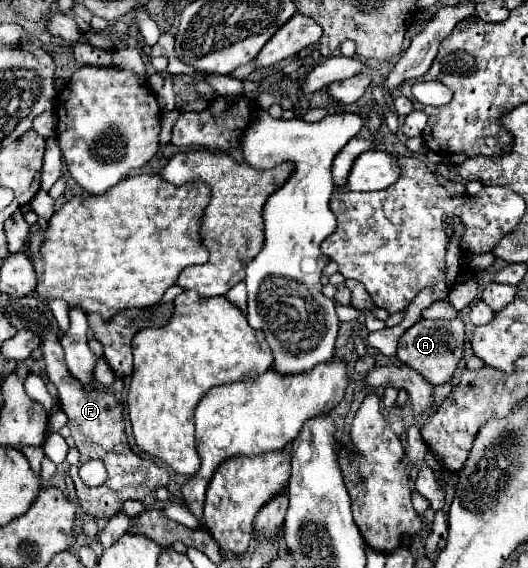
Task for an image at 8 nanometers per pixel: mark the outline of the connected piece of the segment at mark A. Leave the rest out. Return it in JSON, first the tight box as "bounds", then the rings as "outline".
{"bounds":[396,315,464,385],"outline":[[[460,315],[452,321],[428,321],[428,319],[420,319],[416,325],[412,325],[398,343],[398,351],[396,357],[406,363],[412,365],[412,369],[416,369],[418,373],[422,373],[432,385],[440,385],[452,379],[456,363],[460,361],[464,351],[464,321],[460,319]]]}

